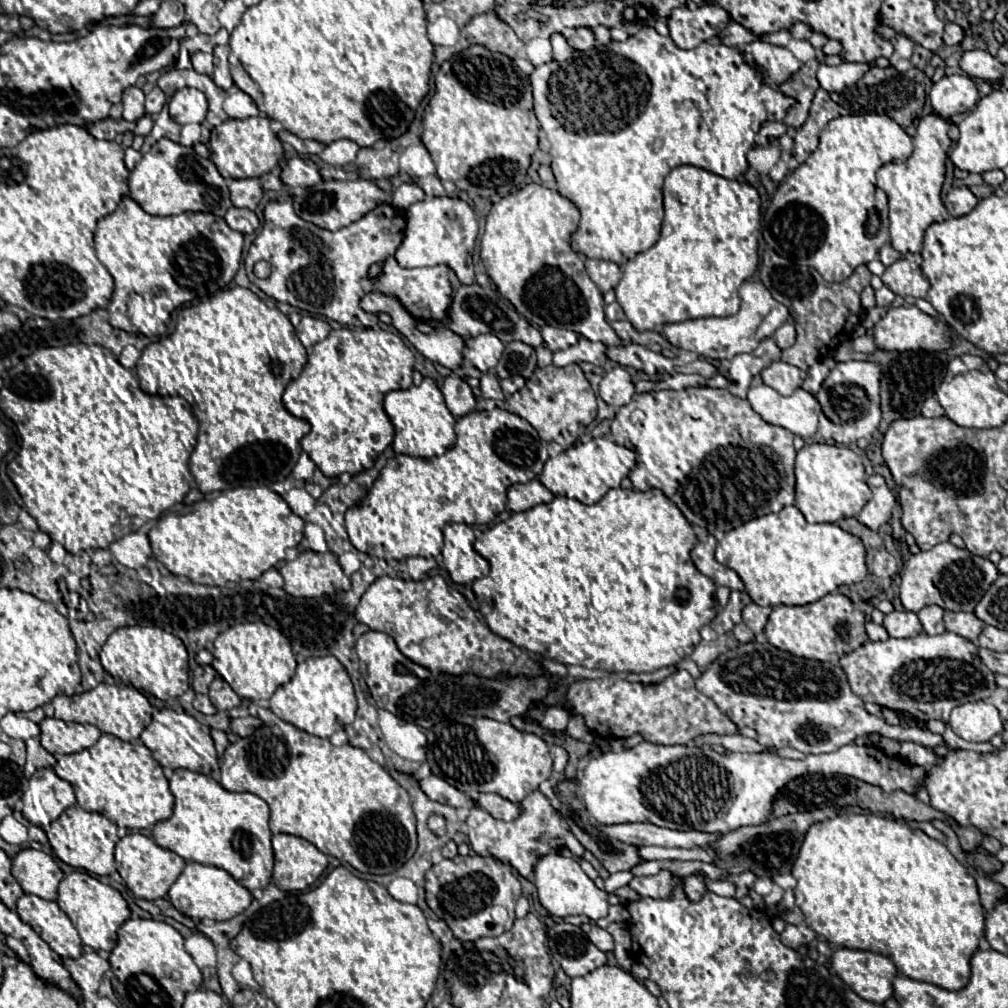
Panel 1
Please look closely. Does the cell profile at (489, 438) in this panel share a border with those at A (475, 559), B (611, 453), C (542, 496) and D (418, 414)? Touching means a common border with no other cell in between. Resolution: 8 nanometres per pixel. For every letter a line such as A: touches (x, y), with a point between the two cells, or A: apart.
A: touches (443, 540)
B: touches (542, 467)
C: touches (511, 485)
D: touches (432, 456)

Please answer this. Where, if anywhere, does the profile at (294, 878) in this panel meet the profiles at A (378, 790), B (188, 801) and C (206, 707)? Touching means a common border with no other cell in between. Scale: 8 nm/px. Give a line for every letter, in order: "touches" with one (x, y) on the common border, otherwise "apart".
A: touches (304, 839)
B: touches (273, 858)
C: apart

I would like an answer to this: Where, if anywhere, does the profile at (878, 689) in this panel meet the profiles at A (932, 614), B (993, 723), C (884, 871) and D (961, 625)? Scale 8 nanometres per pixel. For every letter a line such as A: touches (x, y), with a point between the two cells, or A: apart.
A: touches (934, 634)
B: touches (964, 703)
C: apart
D: touches (962, 637)

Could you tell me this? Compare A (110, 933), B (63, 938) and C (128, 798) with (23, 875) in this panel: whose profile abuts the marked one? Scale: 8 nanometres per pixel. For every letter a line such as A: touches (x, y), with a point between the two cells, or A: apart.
A: touches (57, 887)
B: touches (38, 896)
C: apart

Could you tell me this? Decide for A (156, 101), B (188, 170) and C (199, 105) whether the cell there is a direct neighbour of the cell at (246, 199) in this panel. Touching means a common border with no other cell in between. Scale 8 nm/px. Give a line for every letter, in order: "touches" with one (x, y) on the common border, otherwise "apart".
A: apart
B: touches (229, 192)
C: apart

